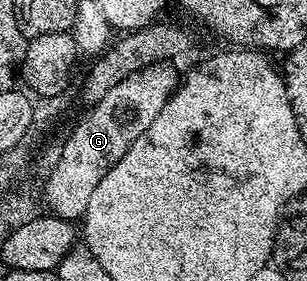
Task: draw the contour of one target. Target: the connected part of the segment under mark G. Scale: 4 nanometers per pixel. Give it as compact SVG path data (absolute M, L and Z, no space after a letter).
M163 62L128 74L128 78L116 82L116 86L112 86L112 90L100 98L102 104L98 106L98 111L76 126L77 132L50 180L49 198L58 212L73 216L88 207L94 185L100 183L100 178L104 178L104 174L108 174L108 170L112 170L120 158L124 158L123 148L126 148L126 144L142 136L148 126L152 126L156 114L164 108L170 93L178 87L180 72L178 76L174 66L173 63Z

